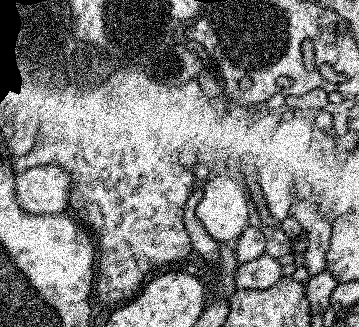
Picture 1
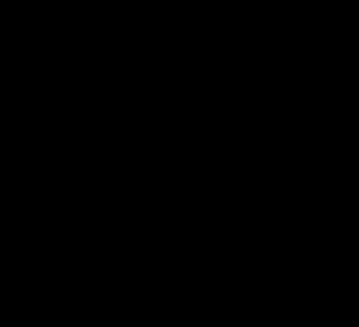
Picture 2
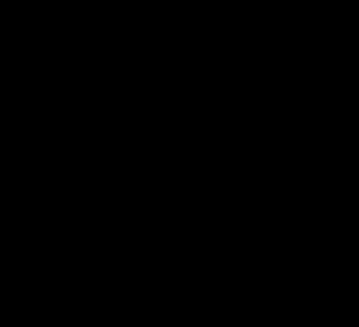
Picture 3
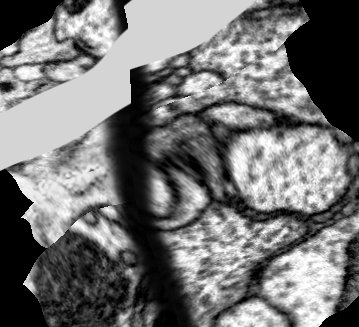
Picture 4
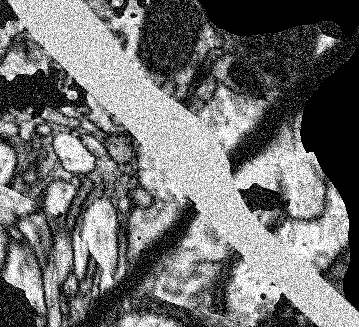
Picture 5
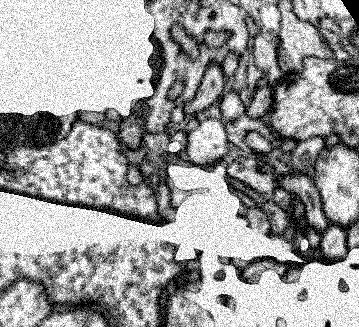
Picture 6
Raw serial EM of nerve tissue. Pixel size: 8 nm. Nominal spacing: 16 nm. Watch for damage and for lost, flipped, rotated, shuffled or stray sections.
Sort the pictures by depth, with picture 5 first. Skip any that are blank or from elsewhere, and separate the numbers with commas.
5, 1, 4, 6

